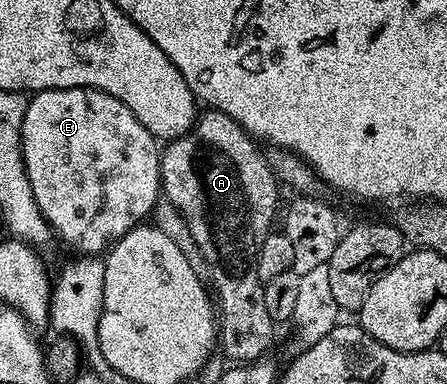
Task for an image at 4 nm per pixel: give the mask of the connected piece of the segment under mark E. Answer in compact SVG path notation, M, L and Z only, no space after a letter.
M55 88L45 92L37 92L28 100L25 120L21 126L21 154L24 156L26 174L29 176L30 187L34 192L34 199L44 220L53 233L60 235L76 254L100 254L109 246L121 240L129 230L137 227L145 218L153 215L154 209L161 199L160 187L160 153L156 137L134 118L134 114L118 98L93 88Z

